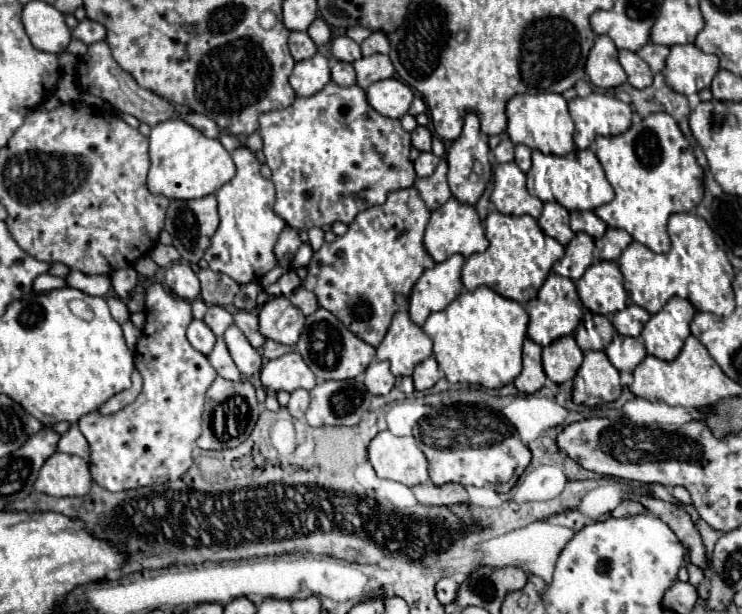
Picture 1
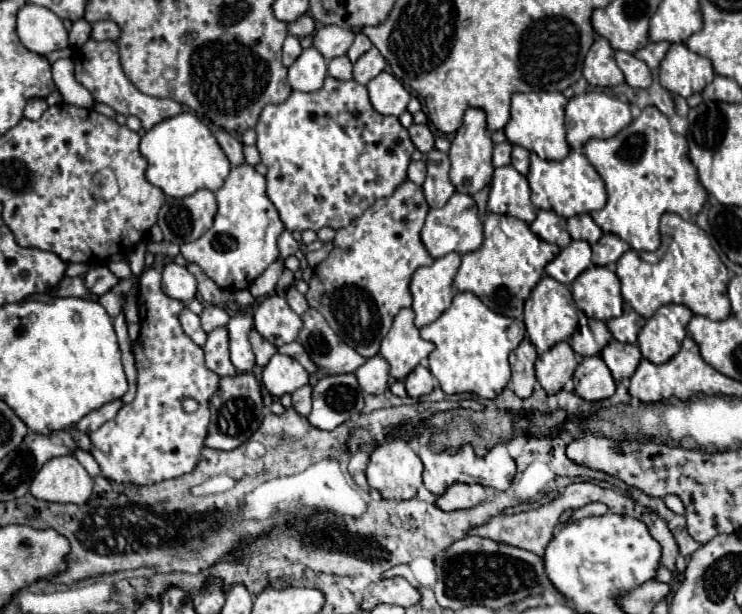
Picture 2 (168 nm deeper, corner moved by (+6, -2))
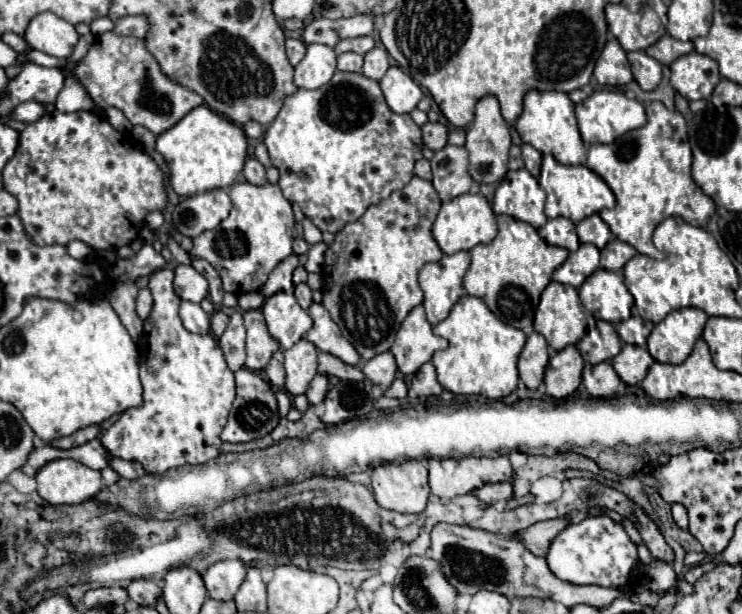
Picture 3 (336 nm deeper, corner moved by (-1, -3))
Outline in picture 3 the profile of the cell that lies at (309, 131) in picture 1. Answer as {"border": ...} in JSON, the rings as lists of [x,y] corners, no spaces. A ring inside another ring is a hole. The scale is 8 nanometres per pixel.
{"border":[[[340,70],[322,88],[300,88],[296,94],[288,96],[276,120],[266,128],[264,144],[270,152],[272,166],[280,172],[278,186],[284,196],[292,204],[298,204],[316,228],[332,234],[358,220],[368,206],[402,190],[414,176],[414,162],[422,158],[422,130],[414,124],[410,114],[392,112],[378,82],[362,74]]]}

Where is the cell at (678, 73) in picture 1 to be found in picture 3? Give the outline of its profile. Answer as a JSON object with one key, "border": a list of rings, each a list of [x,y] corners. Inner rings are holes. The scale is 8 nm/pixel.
{"border":[[[690,52],[670,64],[670,84],[686,100],[710,98],[720,82],[718,64],[700,52]]]}

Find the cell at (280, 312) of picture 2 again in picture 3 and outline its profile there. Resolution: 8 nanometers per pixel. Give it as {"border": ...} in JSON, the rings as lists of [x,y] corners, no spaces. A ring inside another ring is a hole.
{"border":[[[278,292],[266,298],[262,314],[266,318],[268,332],[280,344],[280,350],[292,348],[312,328],[310,316],[300,308],[294,294]]]}

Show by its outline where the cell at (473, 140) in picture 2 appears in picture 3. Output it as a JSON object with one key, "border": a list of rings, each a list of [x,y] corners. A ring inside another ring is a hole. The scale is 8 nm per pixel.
{"border":[[[484,96],[476,104],[476,114],[474,122],[466,128],[466,150],[470,154],[470,176],[478,184],[496,184],[502,180],[502,176],[508,172],[506,162],[508,162],[508,148],[510,148],[510,132],[508,124],[504,122],[500,114],[500,106],[496,96]]]}

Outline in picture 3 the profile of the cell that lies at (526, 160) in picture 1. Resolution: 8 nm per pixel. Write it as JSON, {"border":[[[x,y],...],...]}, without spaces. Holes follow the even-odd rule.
{"border":[[[524,144],[524,146],[522,146],[522,158],[524,158],[526,170],[528,170],[534,178],[538,178],[538,176],[540,176],[540,160],[542,160],[542,154],[540,154],[536,148],[532,148],[530,144]]]}

